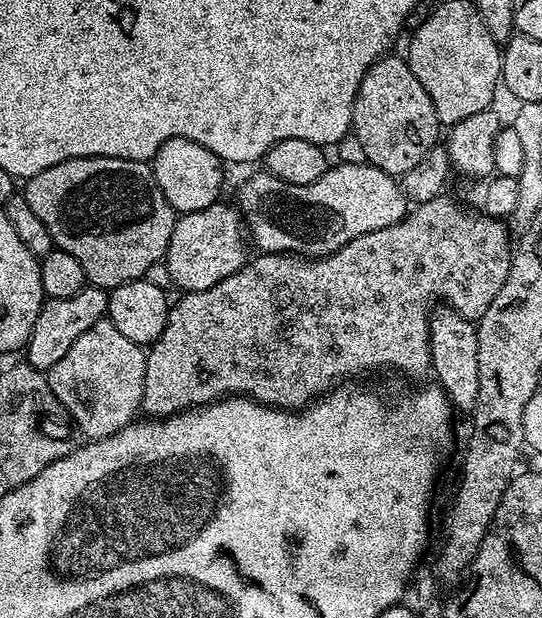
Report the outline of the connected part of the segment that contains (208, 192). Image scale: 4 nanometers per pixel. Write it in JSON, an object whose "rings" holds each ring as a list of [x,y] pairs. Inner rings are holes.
{"rings":[[[182,137],[167,139],[167,143],[159,147],[151,164],[159,191],[163,191],[167,203],[171,203],[171,207],[178,214],[203,211],[203,207],[218,204],[223,162],[220,157],[207,151],[207,147]]]}

